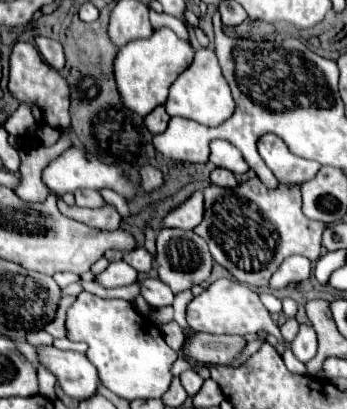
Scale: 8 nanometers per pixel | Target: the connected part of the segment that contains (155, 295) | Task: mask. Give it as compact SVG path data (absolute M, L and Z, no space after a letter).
M152 277L142 281L142 297L154 309L164 307L164 305L172 305L172 301L174 301L174 293L170 291L170 287L166 287L166 283L162 283L160 279L152 279Z

